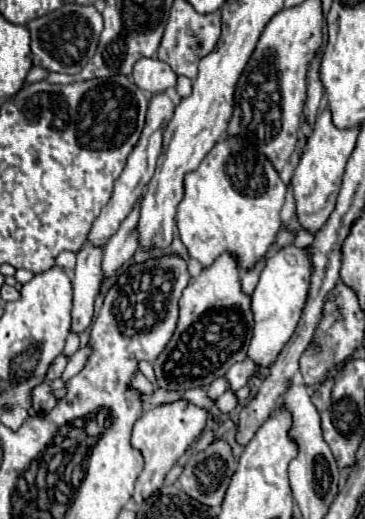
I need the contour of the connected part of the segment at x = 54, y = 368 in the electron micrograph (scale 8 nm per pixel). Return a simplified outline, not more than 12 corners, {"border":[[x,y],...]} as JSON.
{"border":[[58,356],[49,366],[46,380],[60,378],[67,365],[66,356]]}

